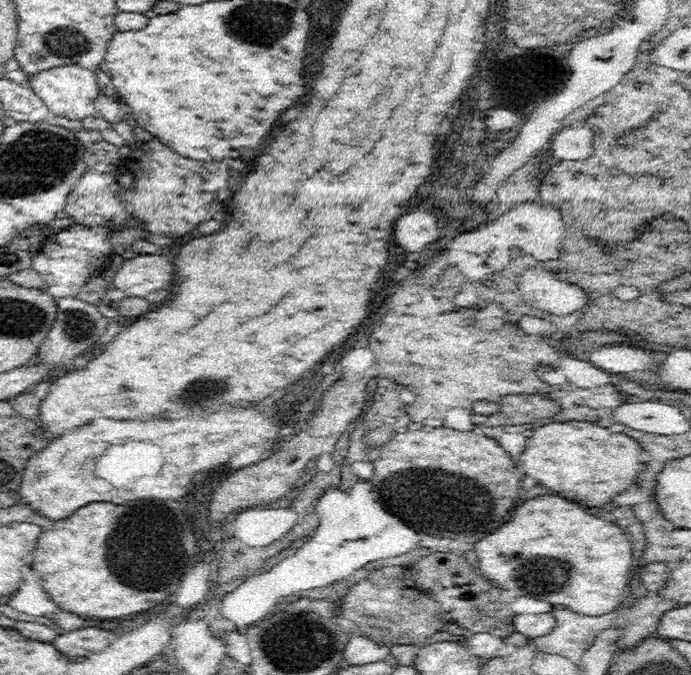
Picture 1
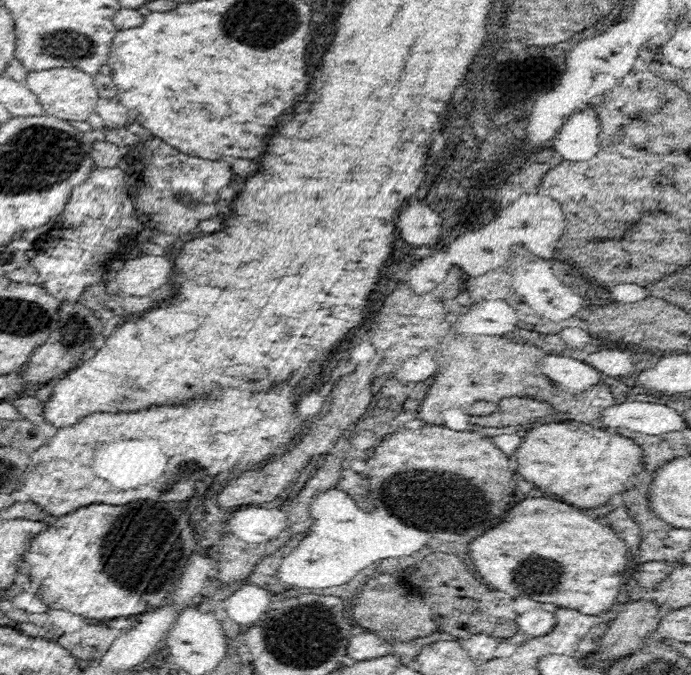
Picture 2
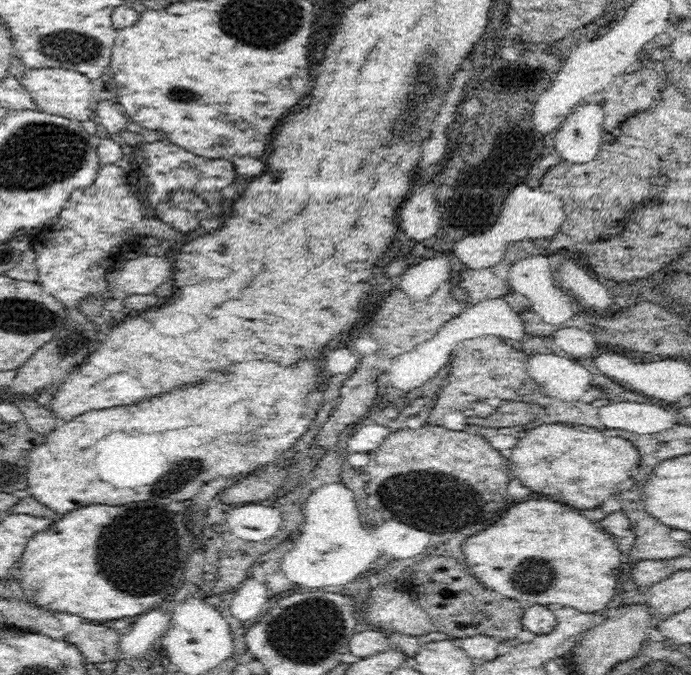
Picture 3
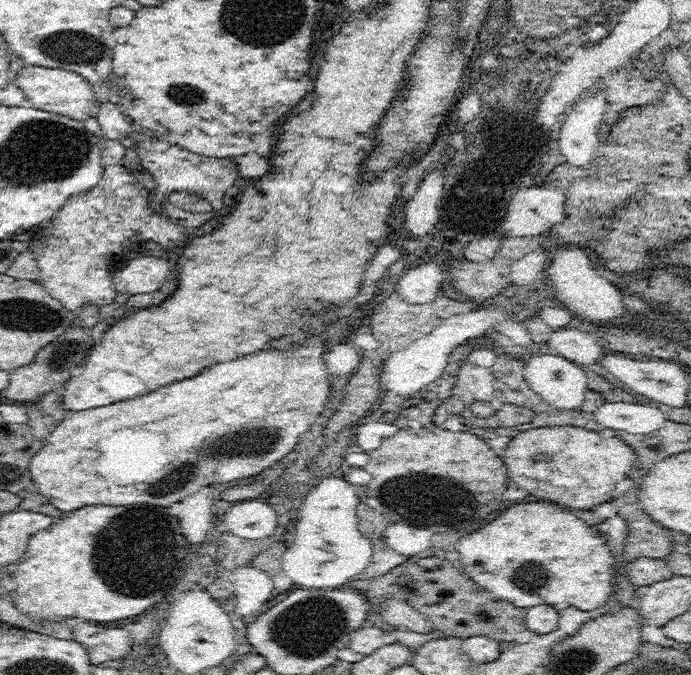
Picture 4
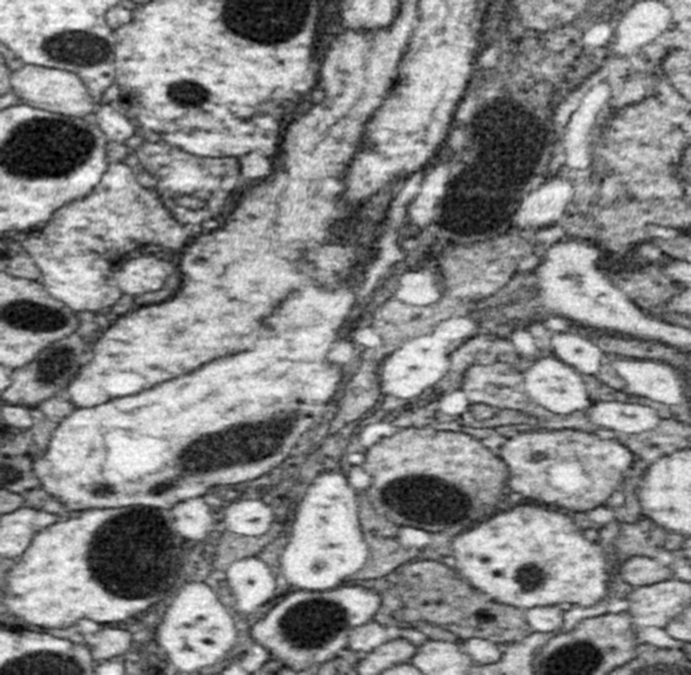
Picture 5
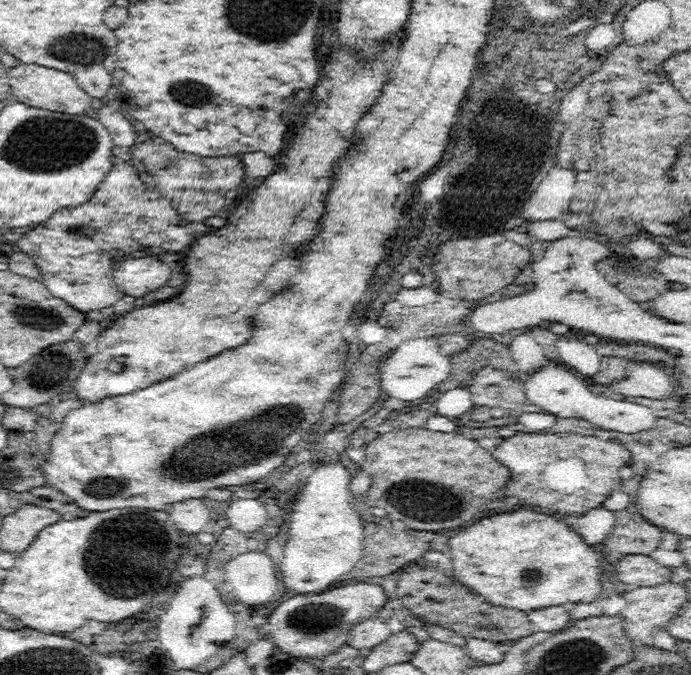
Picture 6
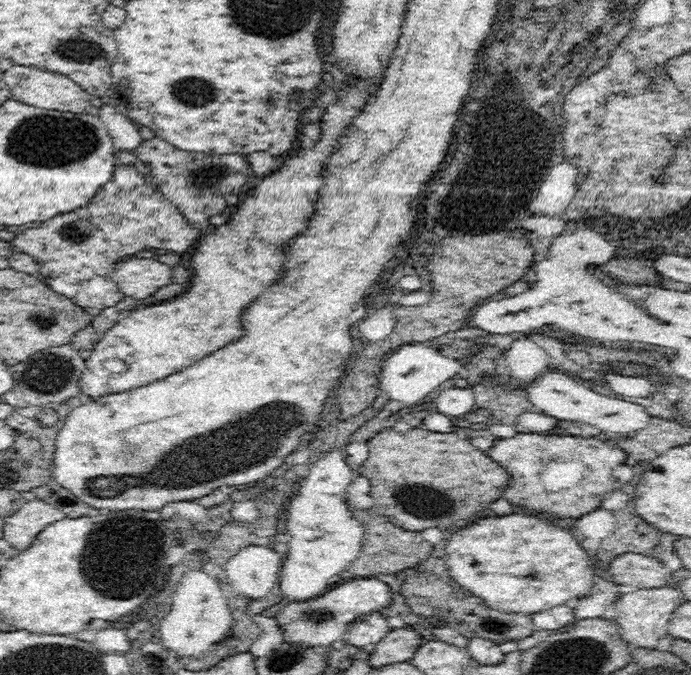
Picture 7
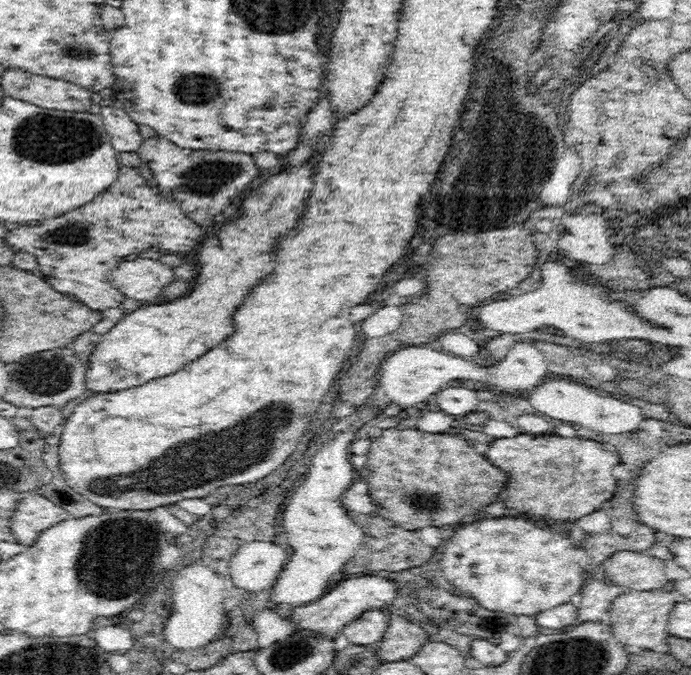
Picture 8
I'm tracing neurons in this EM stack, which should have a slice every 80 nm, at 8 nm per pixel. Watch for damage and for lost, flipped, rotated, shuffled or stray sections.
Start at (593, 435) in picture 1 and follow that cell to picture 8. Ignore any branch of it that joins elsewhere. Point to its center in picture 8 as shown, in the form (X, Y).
(558, 479)

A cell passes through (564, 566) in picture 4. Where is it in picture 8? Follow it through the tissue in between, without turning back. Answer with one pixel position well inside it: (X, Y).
(513, 566)

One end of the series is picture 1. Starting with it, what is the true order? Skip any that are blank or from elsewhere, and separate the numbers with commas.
1, 2, 3, 4, 5, 6, 7, 8

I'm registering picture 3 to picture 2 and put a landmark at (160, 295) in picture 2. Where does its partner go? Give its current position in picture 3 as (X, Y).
(160, 295)

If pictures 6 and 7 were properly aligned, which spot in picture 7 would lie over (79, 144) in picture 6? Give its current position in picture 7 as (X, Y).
(79, 144)

